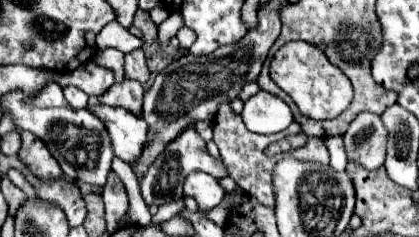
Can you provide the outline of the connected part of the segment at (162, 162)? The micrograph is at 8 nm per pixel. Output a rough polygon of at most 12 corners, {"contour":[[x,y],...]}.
{"contour":[[188,128],[152,162],[140,192],[146,206],[182,198],[194,170],[226,178],[224,162]]}

